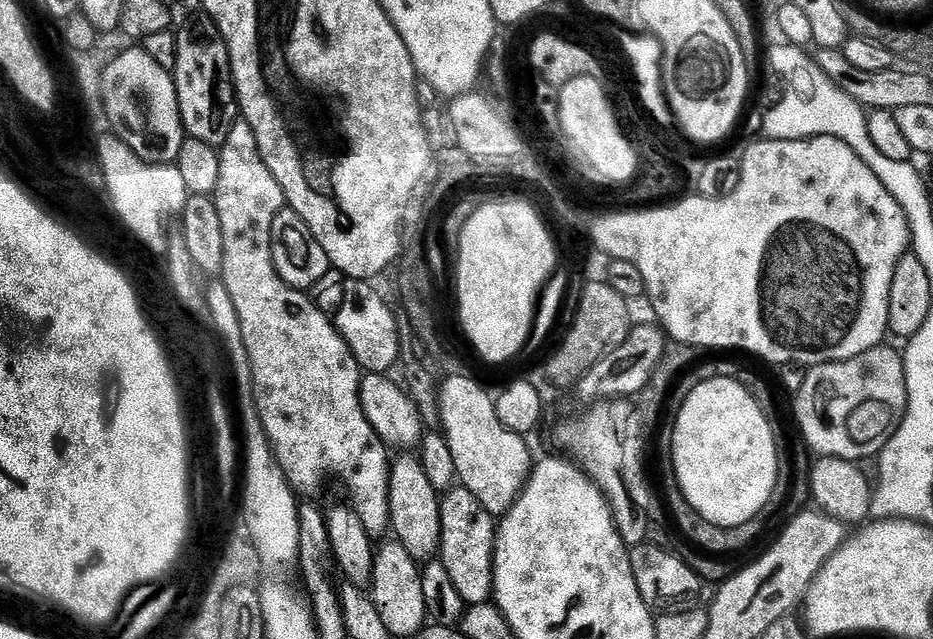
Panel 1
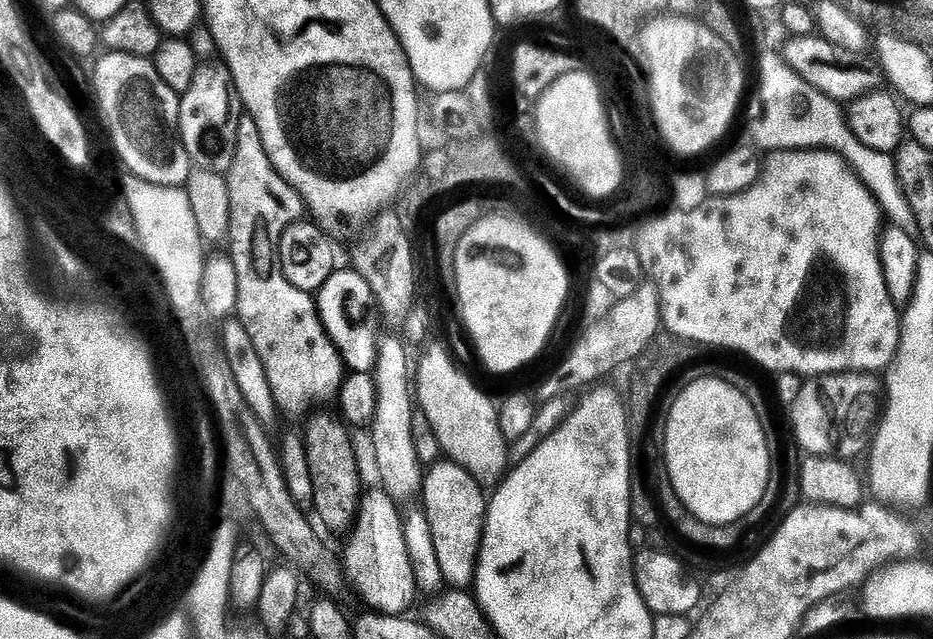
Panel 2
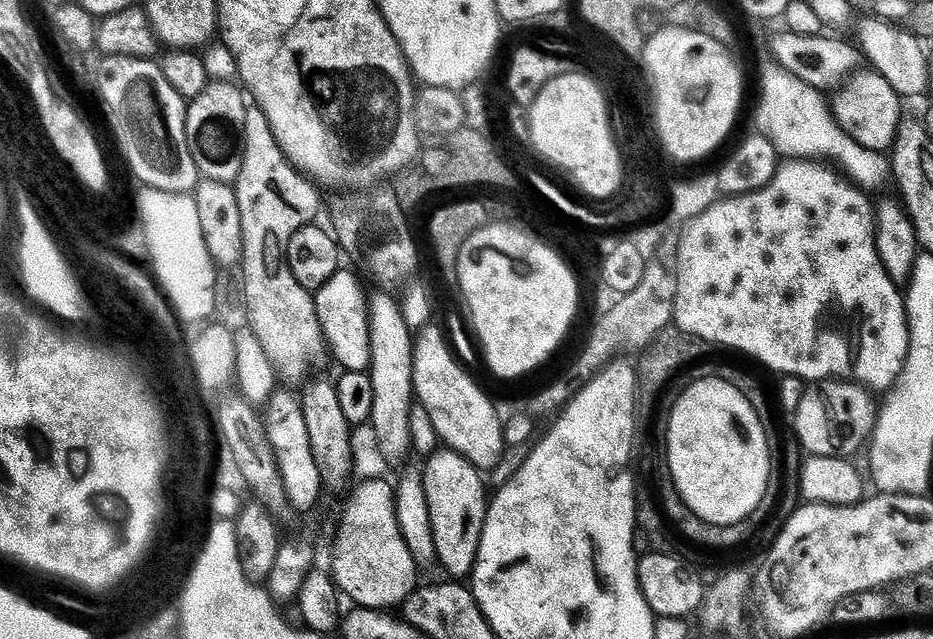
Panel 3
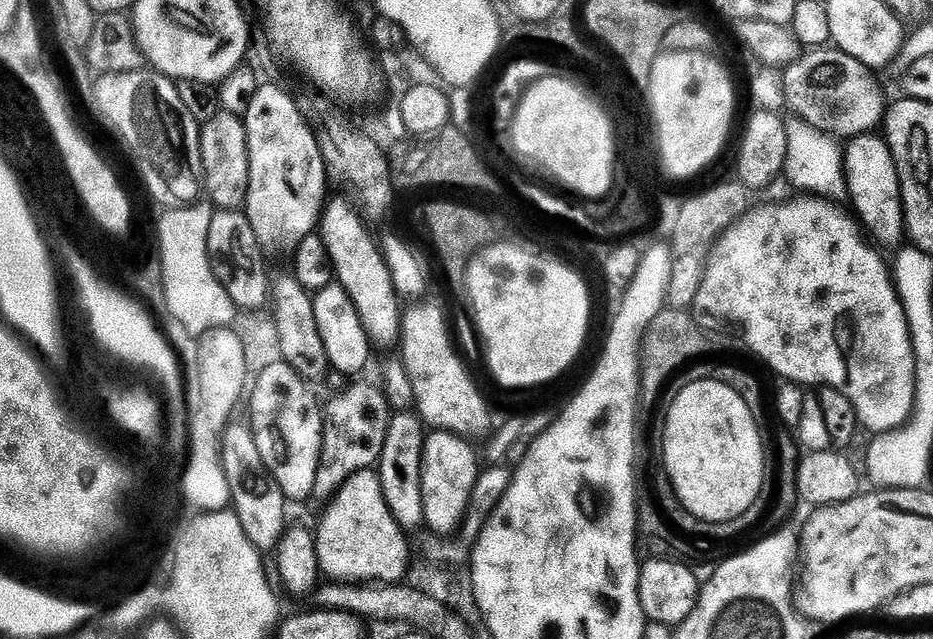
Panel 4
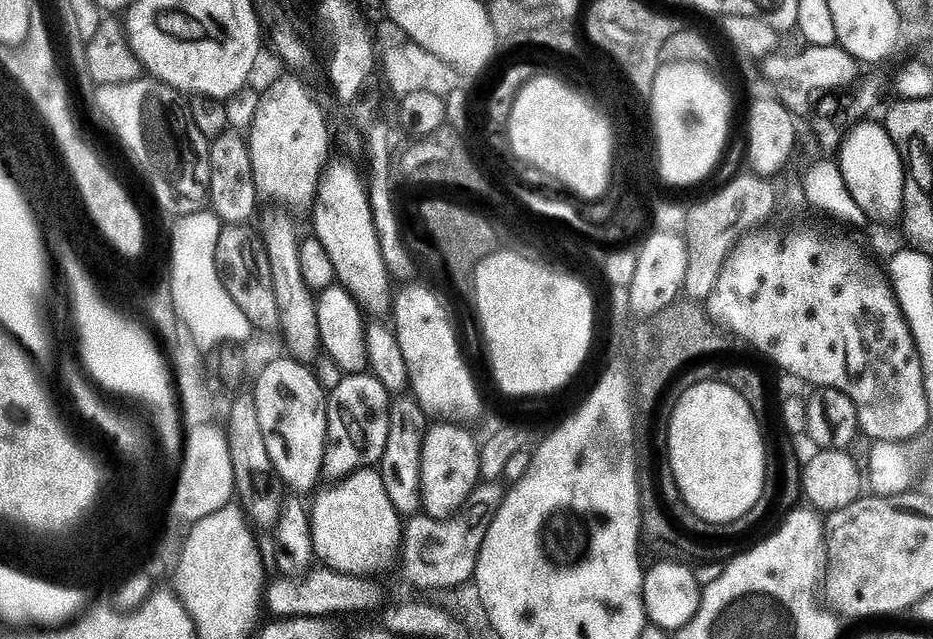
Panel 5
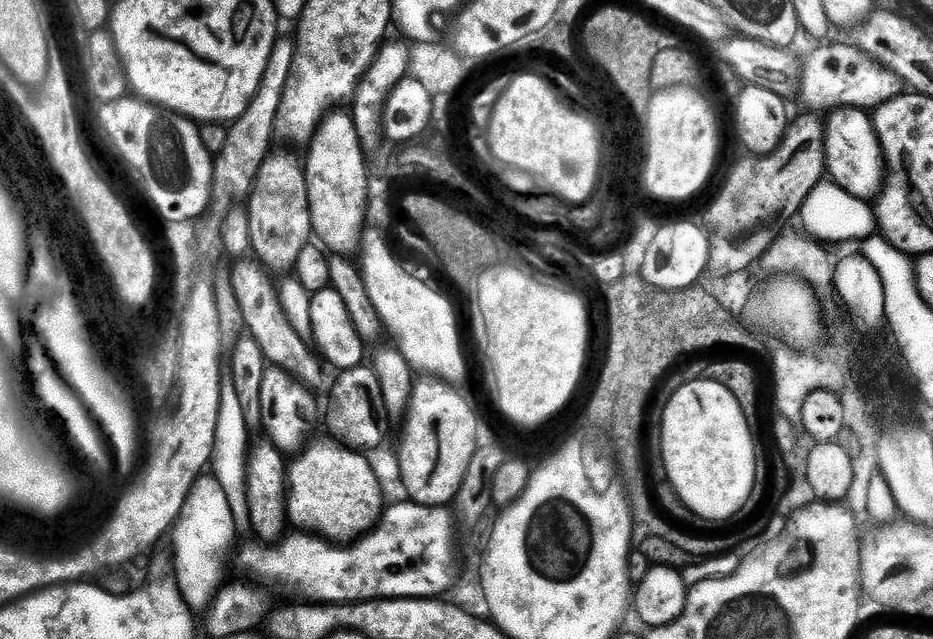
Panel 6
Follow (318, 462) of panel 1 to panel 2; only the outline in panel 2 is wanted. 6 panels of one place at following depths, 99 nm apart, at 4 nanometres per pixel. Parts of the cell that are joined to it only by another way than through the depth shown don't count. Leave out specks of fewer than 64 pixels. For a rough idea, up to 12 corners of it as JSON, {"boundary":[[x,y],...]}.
{"boundary":[[241,115],[226,175],[235,315],[277,409],[339,397],[346,369],[280,239],[304,200]]}

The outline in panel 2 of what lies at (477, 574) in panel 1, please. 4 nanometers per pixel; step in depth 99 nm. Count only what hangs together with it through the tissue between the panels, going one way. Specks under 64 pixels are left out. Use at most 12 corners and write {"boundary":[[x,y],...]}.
{"boundary":[[451,462],[423,477],[445,585],[468,590],[488,517],[481,481]]}

